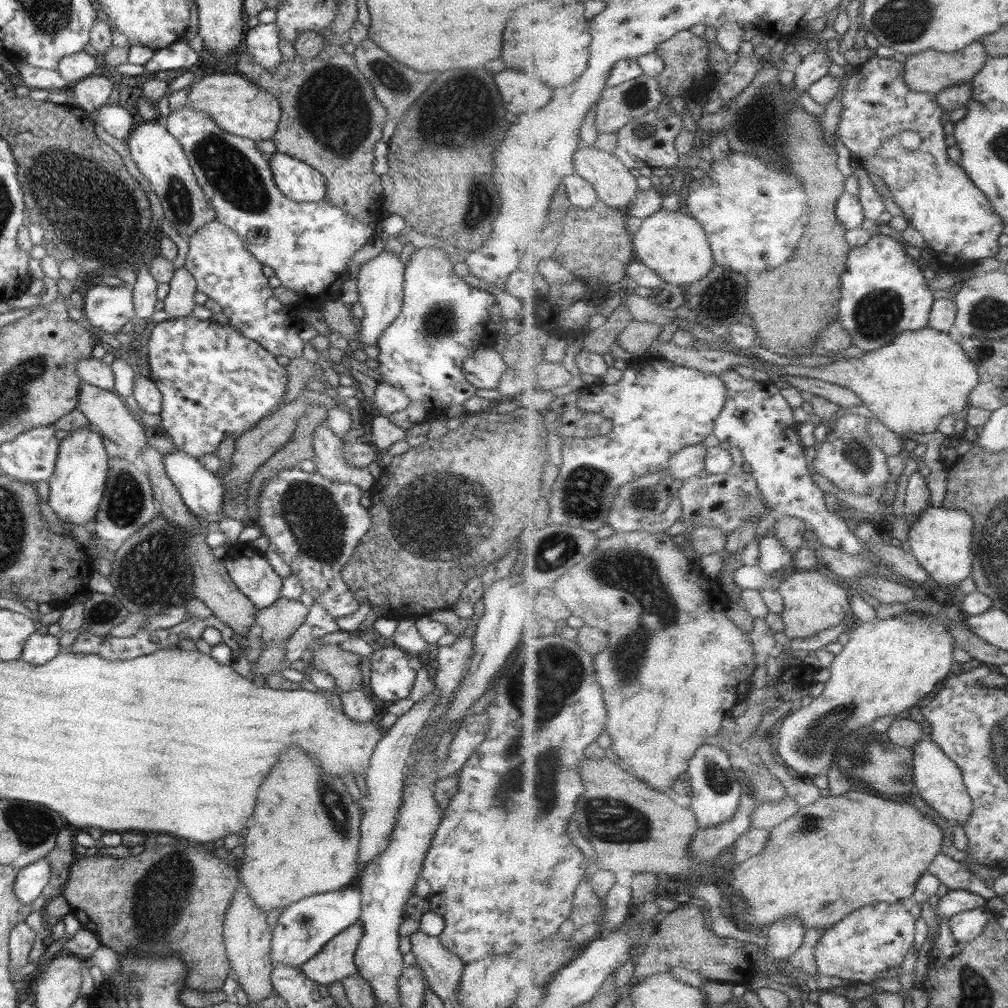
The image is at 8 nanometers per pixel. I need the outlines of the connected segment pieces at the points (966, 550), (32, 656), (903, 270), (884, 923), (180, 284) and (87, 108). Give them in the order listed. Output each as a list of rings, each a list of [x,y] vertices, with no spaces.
[[[931,505],[911,527],[908,532],[911,551],[937,585],[941,587],[959,585],[963,580],[972,577],[975,566],[973,553],[975,528],[977,524],[971,513]]]
[[[40,624],[23,643],[20,660],[32,665],[42,665],[59,652],[58,638],[47,635]]]
[[[876,232],[864,245],[852,247],[846,270],[842,274],[842,298],[840,300],[840,322],[852,334],[853,347],[863,351],[875,351],[891,344],[894,337],[907,330],[919,330],[930,323],[930,314],[935,302],[933,290],[929,290],[923,269],[903,247],[903,243],[891,236]]]
[[[875,903],[860,908],[825,931],[814,950],[818,972],[845,978],[848,984],[871,984],[879,972],[905,960],[915,943],[916,923],[913,914],[902,904]]]
[[[184,265],[174,270],[168,286],[168,292],[162,300],[162,310],[167,312],[172,319],[191,314],[195,306],[193,293],[196,291],[196,286],[194,278],[187,272]]]
[[[89,76],[70,85],[70,94],[75,98],[75,107],[87,114],[108,104],[114,97],[115,86],[103,76]]]

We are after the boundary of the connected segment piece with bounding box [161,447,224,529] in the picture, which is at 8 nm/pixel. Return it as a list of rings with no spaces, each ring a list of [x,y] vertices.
[[[174,447],[171,452],[162,455],[161,462],[163,463],[167,478],[177,489],[183,504],[188,508],[189,512],[195,514],[195,518],[201,517],[205,519],[212,529],[216,528],[217,522],[222,518],[220,516],[220,506],[224,490],[220,479],[215,477],[213,472],[207,470],[198,459],[185,454],[177,447]]]

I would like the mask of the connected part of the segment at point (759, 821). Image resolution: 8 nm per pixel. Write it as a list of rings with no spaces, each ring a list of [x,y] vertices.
[[[789,795],[779,802],[760,803],[759,808],[752,814],[751,829],[770,831],[797,814],[800,808],[800,804]]]

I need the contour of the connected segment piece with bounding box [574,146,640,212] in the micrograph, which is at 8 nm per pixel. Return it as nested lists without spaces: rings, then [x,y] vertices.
[[[581,148],[575,154],[576,172],[593,184],[600,200],[627,212],[638,195],[637,177],[614,153],[593,148]]]

